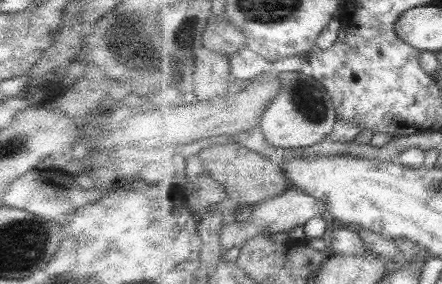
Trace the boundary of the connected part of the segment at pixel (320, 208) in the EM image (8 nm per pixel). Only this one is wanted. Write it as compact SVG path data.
M292 186L291 189L282 193L282 196L266 199L254 206L252 215L246 221L227 223L222 229L222 247L226 253L235 248L244 247L248 240L264 236L264 229L270 233L291 232L296 227L305 226L314 217L325 216L326 211L329 211L328 204L322 198L314 198L305 191Z

